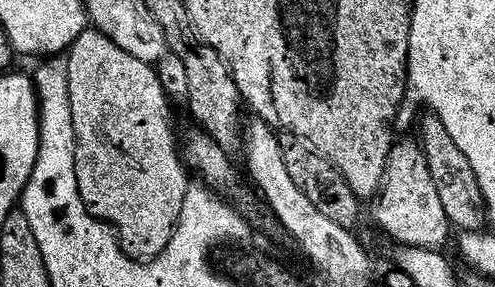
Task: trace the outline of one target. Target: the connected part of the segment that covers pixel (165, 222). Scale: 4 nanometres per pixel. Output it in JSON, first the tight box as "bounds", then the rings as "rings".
{"bounds":[66,27,190,261],"rings":[[[86,27],[66,50],[70,119],[74,119],[74,175],[78,179],[78,195],[90,211],[111,225],[120,240],[120,248],[138,261],[157,257],[170,243],[182,211],[182,199],[190,184],[181,150],[176,149],[172,121],[168,118],[170,98],[158,83],[155,68],[142,59],[122,51],[118,43],[106,39],[98,30]]]}

